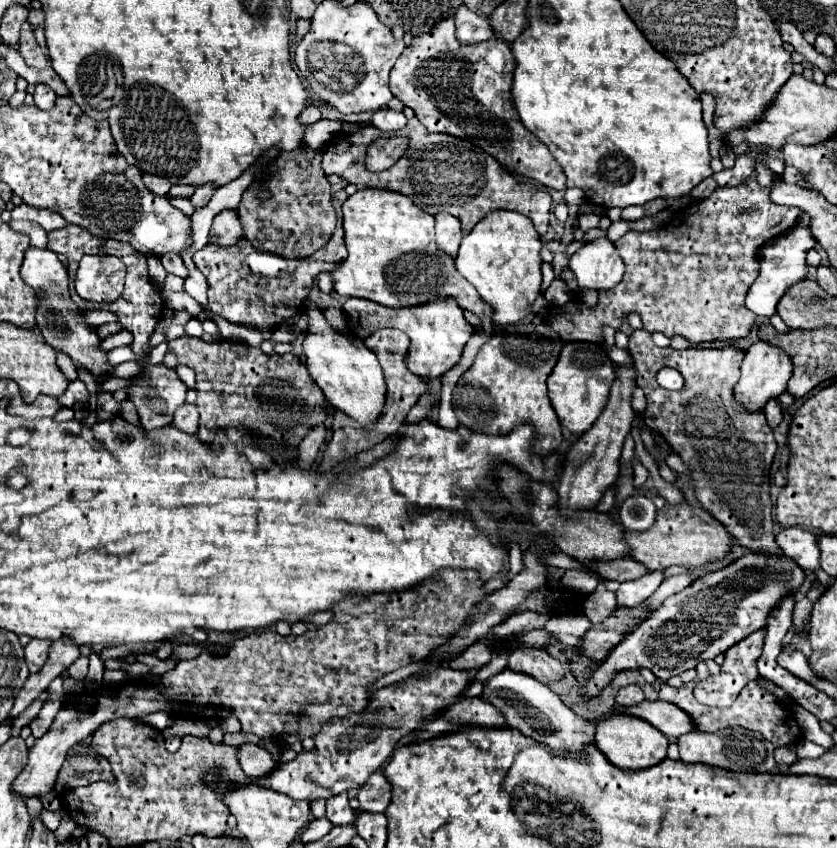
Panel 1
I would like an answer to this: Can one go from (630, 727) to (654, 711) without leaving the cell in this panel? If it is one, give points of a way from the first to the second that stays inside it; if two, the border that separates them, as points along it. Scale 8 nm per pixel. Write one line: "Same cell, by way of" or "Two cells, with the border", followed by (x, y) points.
Two cells, with the border (614, 712), (645, 720), (654, 728), (657, 728), (670, 742)

